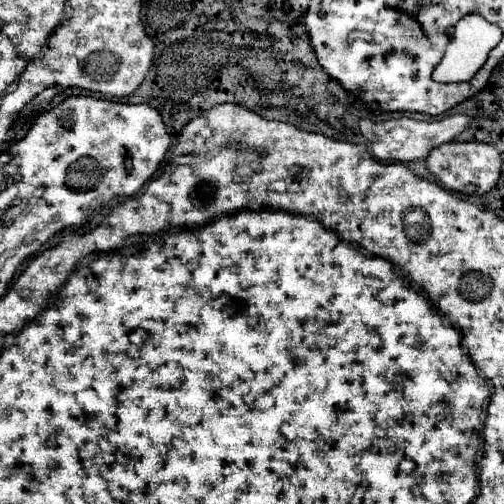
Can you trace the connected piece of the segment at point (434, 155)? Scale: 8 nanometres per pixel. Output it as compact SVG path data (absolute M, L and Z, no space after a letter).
M477 141L443 143L441 147L431 149L431 153L427 155L425 161L427 161L429 173L435 175L437 179L441 179L445 189L467 193L467 195L483 195L483 193L491 191L501 175L499 151L493 145L477 143Z

